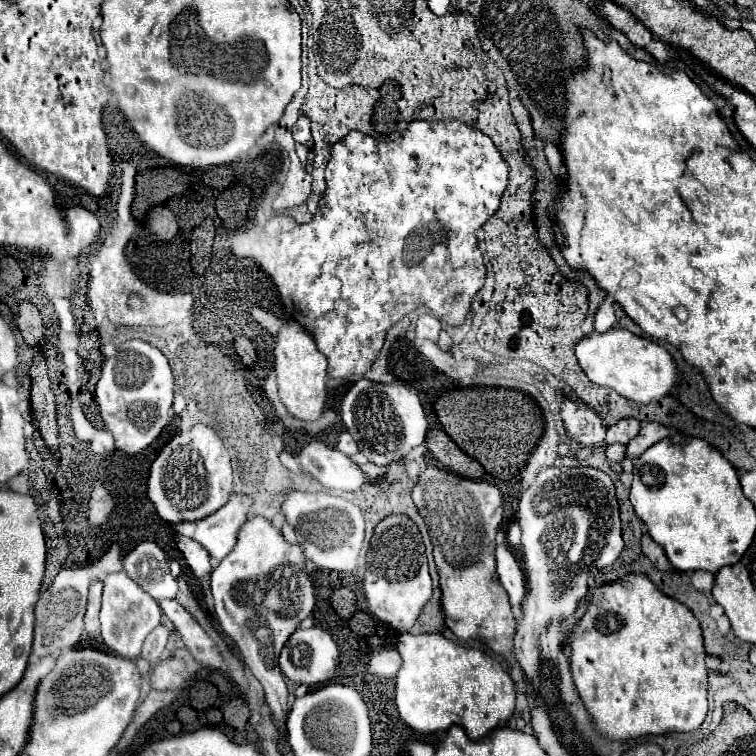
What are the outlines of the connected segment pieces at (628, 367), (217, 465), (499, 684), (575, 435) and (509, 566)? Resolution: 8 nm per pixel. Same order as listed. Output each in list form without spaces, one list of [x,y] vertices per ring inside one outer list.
[[[611,328],[603,334],[593,332],[581,338],[575,344],[575,356],[587,378],[597,384],[611,388],[625,396],[631,402],[649,404],[653,400],[661,400],[663,396],[671,394],[679,382],[679,370],[673,362],[671,354],[657,342],[649,338],[635,336],[625,328]]]
[[[197,424],[187,432],[179,432],[155,458],[149,472],[147,494],[165,522],[195,522],[217,512],[231,496],[233,470],[231,456],[223,440],[211,426]]]
[[[403,634],[397,650],[401,652],[403,666],[397,674],[395,704],[399,716],[403,714],[403,722],[405,718],[409,720],[413,712],[413,722],[405,722],[409,728],[421,734],[435,734],[457,724],[471,740],[481,740],[511,718],[515,710],[515,684],[511,676],[481,650],[465,650],[441,634]]]
[[[561,398],[561,418],[569,436],[577,444],[593,446],[605,442],[605,426],[601,418],[593,412],[593,408],[589,408],[587,404]]]
[[[507,544],[497,546],[497,574],[499,574],[499,580],[501,580],[503,588],[507,588],[511,606],[521,608],[521,602],[527,594],[525,574],[521,570],[519,562],[515,560],[515,556],[509,552]]]

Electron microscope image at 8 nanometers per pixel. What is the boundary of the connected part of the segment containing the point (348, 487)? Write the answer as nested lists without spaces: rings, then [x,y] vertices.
[[[319,440],[309,442],[301,450],[299,464],[305,468],[305,472],[331,490],[355,492],[367,482],[365,472],[349,456]]]

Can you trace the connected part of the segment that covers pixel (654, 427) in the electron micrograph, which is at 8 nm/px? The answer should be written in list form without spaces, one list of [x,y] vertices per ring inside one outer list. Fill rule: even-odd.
[[[647,422],[641,426],[641,432],[627,444],[627,458],[639,458],[647,448],[669,436],[669,428],[659,422]]]

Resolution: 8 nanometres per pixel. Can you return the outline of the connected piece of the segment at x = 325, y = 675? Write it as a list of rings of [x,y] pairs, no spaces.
[[[299,628],[291,638],[289,642],[285,644],[281,656],[279,656],[279,666],[283,670],[283,674],[297,682],[297,684],[323,684],[327,680],[331,680],[335,676],[335,666],[337,666],[337,656],[339,656],[339,650],[337,650],[337,644],[333,642],[333,638],[321,630],[321,628],[309,628],[309,630],[303,630]]]

